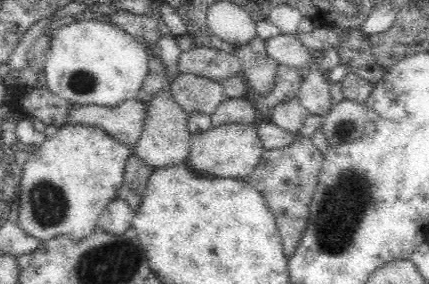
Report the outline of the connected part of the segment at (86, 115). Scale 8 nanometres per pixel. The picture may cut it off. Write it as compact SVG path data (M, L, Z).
M128 100L117 106L74 106L64 117L62 126L98 126L115 141L135 147L140 140L146 106L141 100Z

